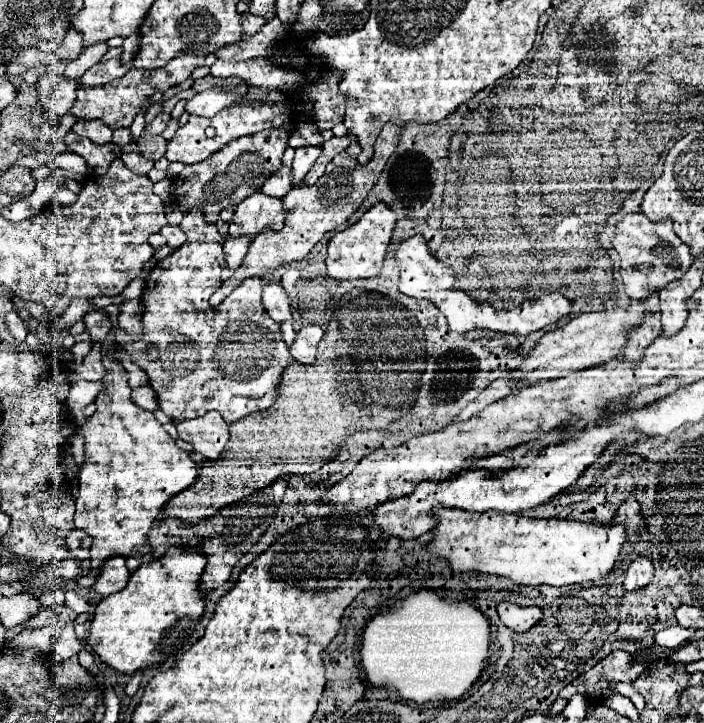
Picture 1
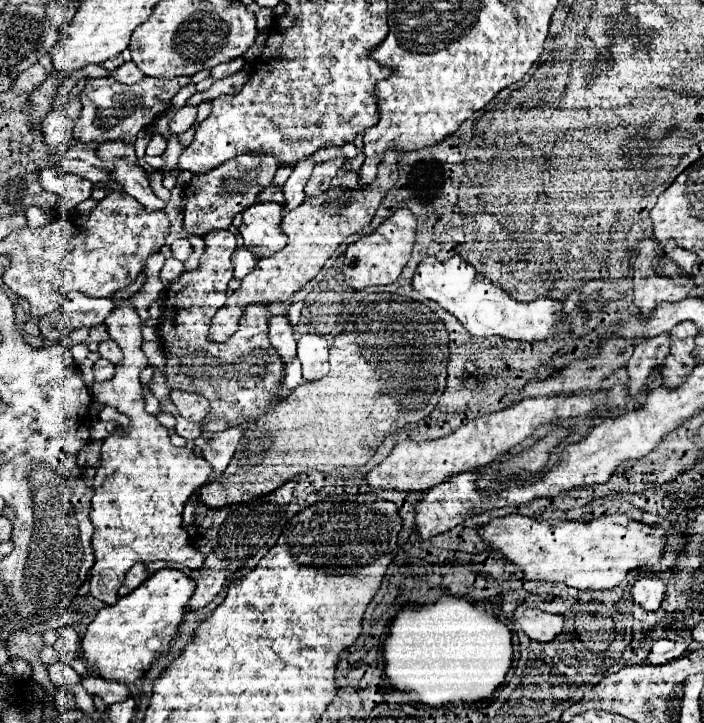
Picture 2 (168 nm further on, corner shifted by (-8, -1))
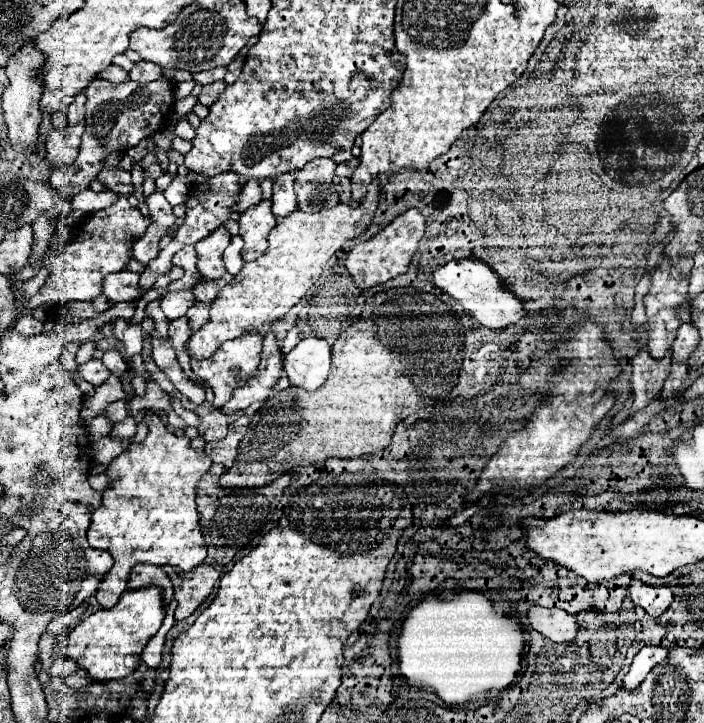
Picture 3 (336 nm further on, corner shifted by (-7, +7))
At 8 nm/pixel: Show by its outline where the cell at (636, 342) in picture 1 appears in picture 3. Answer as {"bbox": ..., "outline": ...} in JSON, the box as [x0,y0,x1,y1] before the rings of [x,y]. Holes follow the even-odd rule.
{"bbox":[631,350,671,410],"outline":[[[639,350],[639,354],[631,360],[631,386],[633,386],[633,410],[645,408],[655,396],[659,396],[663,382],[669,374],[671,352],[661,360],[653,358],[647,350]]]}

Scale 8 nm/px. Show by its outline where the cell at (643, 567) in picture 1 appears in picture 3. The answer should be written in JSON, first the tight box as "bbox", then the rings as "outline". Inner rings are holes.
{"bbox":[629,580,673,618],"outline":[[[631,580],[629,594],[635,606],[641,606],[645,612],[649,612],[655,618],[661,612],[665,612],[673,602],[673,594],[669,586],[651,586],[651,584],[643,584],[641,580]]]}

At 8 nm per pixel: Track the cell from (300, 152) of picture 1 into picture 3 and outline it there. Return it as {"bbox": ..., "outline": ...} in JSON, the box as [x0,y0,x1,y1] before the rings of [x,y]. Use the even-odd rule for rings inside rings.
{"bbox":[273,172,297,218],"outline":[[[285,172],[283,176],[277,176],[273,182],[273,214],[277,218],[283,218],[291,214],[297,208],[297,196],[295,196],[295,174]]]}

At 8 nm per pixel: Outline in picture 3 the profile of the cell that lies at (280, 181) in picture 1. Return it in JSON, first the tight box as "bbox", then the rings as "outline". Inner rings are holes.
{"bbox":[233,180,263,212],"outline":[[[247,180],[245,186],[243,186],[243,190],[241,190],[241,194],[239,194],[239,198],[237,198],[237,204],[233,206],[233,210],[243,212],[243,210],[247,210],[249,206],[261,202],[261,200],[263,200],[261,196],[263,196],[263,194],[261,194],[261,186],[259,186],[259,182],[255,182],[255,180]]]}

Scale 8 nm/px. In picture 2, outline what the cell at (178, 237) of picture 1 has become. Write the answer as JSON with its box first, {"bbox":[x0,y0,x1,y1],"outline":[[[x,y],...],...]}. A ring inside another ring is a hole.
{"bbox":[170,238,192,262],"outline":[[[180,238],[180,240],[176,240],[170,248],[172,248],[174,258],[176,258],[176,260],[180,260],[180,262],[184,262],[184,260],[192,254],[192,246],[190,246],[188,238]]]}

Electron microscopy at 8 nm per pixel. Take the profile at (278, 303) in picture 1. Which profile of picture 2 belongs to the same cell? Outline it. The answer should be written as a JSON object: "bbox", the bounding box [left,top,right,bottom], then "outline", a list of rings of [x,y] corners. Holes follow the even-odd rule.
{"bbox":[268,316,296,366],"outline":[[[274,316],[270,320],[268,338],[272,348],[280,354],[280,360],[284,366],[296,358],[296,336],[286,316]]]}

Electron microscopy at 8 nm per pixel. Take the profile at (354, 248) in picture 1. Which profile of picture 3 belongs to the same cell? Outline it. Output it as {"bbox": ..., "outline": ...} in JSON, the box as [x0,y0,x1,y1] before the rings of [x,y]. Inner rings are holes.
{"bbox":[345,208,425,290],"outline":[[[409,208],[407,212],[399,214],[391,224],[387,224],[379,234],[375,234],[373,238],[369,238],[365,242],[355,244],[347,254],[345,268],[353,276],[357,288],[365,290],[365,288],[371,288],[377,284],[385,284],[387,280],[391,280],[399,274],[405,274],[423,232],[425,232],[425,218],[421,216],[421,212],[417,208]]]}

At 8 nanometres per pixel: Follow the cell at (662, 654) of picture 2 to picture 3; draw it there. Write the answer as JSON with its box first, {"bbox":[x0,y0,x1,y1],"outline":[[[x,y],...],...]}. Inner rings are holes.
{"bbox":[625,644,669,688],"outline":[[[647,644],[643,646],[635,658],[633,658],[633,664],[629,668],[629,672],[625,674],[625,688],[633,688],[633,686],[639,686],[639,680],[645,680],[645,676],[649,674],[649,670],[663,662],[665,658],[669,656],[669,648],[663,648],[663,646],[653,646],[653,644]]]}

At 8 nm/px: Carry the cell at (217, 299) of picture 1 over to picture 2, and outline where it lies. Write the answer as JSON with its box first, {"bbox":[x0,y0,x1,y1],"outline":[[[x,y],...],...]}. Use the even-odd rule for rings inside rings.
{"bbox":[210,152,398,342],"outline":[[[386,152],[378,176],[370,186],[364,186],[360,190],[340,190],[330,188],[318,198],[306,198],[302,206],[296,210],[284,212],[282,218],[282,232],[288,236],[286,248],[276,252],[270,258],[262,258],[256,262],[254,272],[250,272],[240,288],[228,298],[228,302],[217,310],[212,324],[210,324],[210,340],[212,342],[226,342],[234,332],[244,316],[246,306],[250,304],[274,304],[274,302],[288,302],[294,292],[302,290],[326,264],[326,260],[332,256],[332,252],[346,242],[348,236],[360,232],[366,224],[372,222],[374,212],[378,210],[380,202],[386,196],[386,190],[390,190],[398,180],[398,152]]]}

